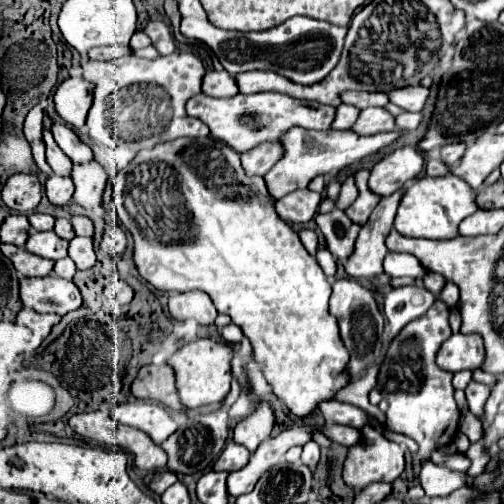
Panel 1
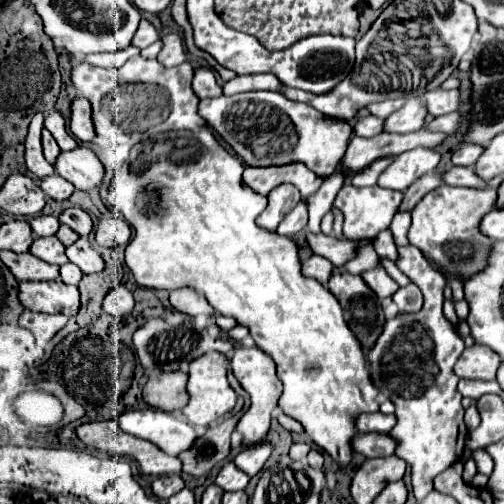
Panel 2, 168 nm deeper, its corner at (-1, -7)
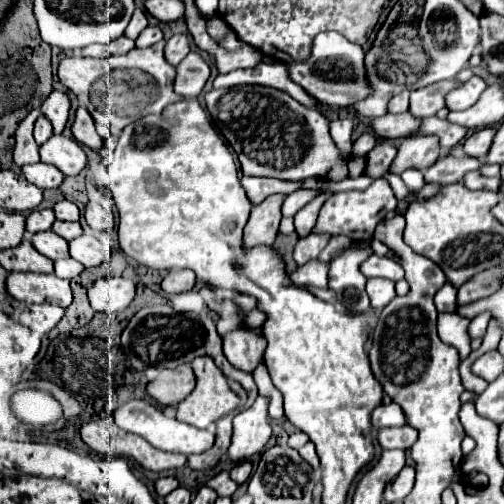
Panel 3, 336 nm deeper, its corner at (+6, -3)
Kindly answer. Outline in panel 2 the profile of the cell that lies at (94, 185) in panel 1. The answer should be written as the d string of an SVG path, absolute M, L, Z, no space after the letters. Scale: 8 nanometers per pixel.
M76 147L72 151L62 151L62 155L56 157L54 169L60 177L72 181L76 189L90 191L102 183L104 177L104 165L88 147Z

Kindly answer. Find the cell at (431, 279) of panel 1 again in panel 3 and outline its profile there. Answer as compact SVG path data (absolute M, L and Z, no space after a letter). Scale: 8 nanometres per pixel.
M445 283L435 295L437 311L455 311L455 295L457 295L457 289L451 283Z

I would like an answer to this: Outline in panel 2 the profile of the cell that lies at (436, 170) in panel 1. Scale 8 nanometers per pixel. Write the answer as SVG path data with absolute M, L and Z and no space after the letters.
M452 167L450 171L444 173L444 181L448 185L462 185L462 187L474 187L474 189L488 187L488 183L478 177L474 167Z

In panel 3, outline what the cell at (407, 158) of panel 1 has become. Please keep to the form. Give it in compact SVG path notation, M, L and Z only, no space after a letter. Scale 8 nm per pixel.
M411 137L399 145L397 157L393 159L389 173L401 175L405 169L425 171L439 157L437 137Z

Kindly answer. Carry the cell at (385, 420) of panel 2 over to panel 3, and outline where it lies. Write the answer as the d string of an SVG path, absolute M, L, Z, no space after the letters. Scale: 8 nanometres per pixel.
M397 403L379 405L379 407L373 411L371 425L373 425L373 429L399 427L399 425L405 425L405 415L403 415L403 411L401 411L401 407L399 407Z

